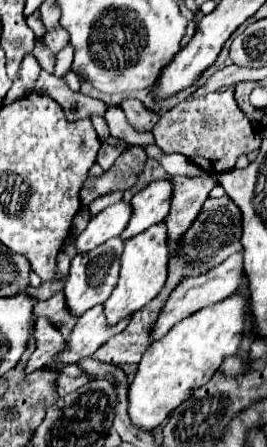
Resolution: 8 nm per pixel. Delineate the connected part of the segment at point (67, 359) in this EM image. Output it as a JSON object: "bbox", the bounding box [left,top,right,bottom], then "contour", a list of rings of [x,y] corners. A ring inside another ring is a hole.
{"bbox":[61,304,129,364],"contour":[[[101,304],[93,306],[79,318],[71,338],[67,338],[65,350],[61,352],[61,362],[75,364],[79,358],[91,356],[111,336],[125,330],[127,322],[129,318],[125,318],[125,322],[117,322],[117,326],[105,326],[105,314],[101,314]]]}

